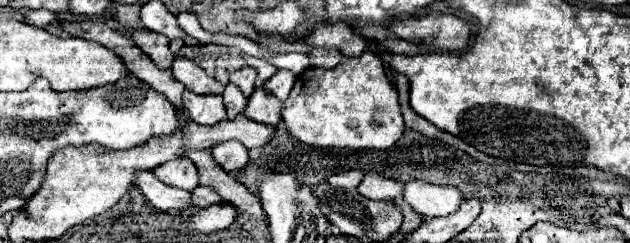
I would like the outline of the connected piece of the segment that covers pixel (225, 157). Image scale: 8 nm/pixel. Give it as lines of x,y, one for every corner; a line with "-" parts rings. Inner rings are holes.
235,140
221,142
211,152
213,152
213,158
217,160
217,164
221,164
221,168
225,168
225,172
239,170
249,162
247,148
241,142
235,142

